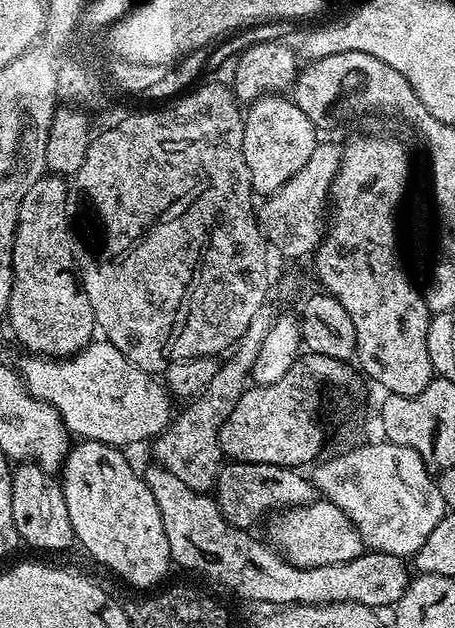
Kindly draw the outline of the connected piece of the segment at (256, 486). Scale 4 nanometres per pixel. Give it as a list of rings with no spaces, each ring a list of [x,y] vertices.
[[[230,461],[223,466],[222,472],[218,475],[212,495],[218,500],[218,508],[222,515],[232,526],[250,529],[253,528],[253,523],[260,522],[262,518],[265,520],[275,509],[303,507],[314,502],[314,484],[307,476],[305,479],[302,473],[301,470],[292,467]]]

